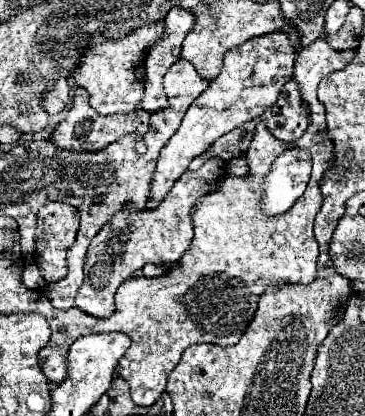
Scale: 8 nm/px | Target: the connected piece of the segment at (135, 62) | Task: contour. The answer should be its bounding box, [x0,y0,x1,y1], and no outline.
[73,20,165,116]

